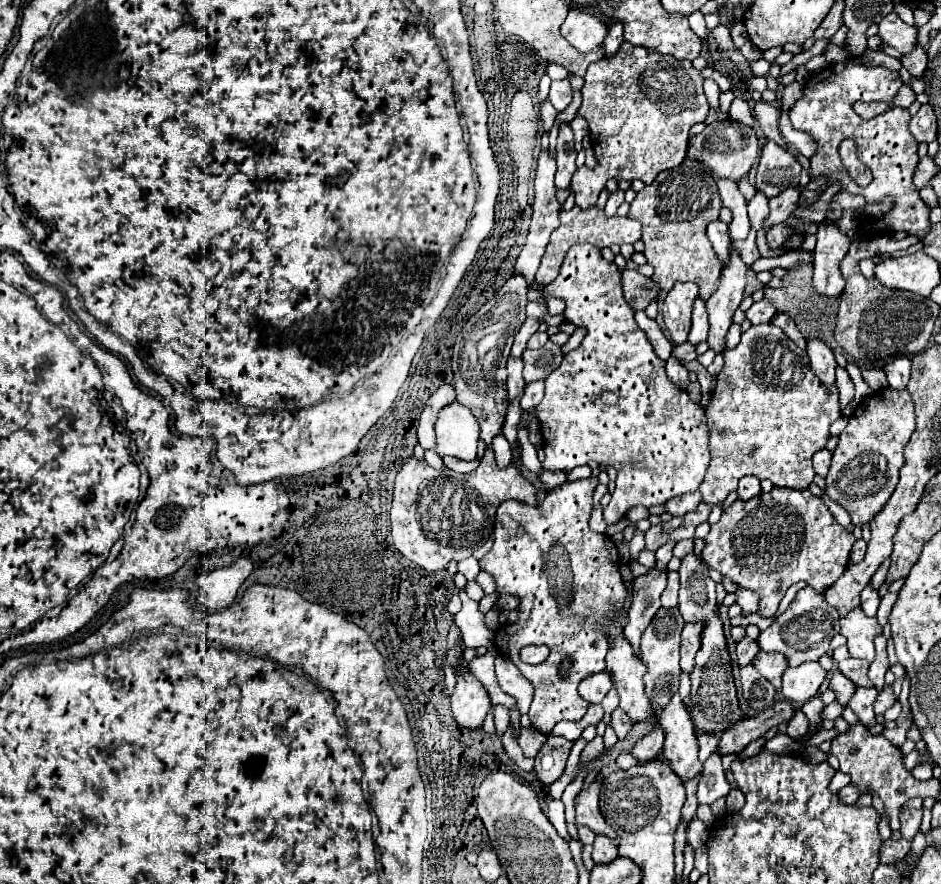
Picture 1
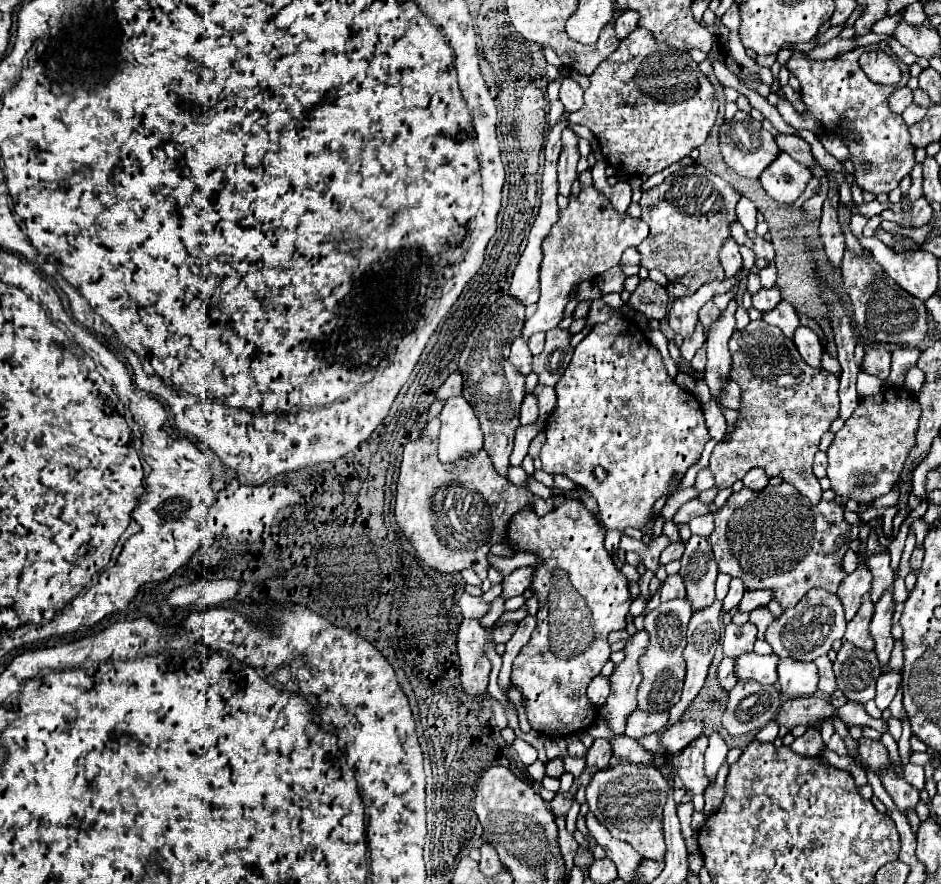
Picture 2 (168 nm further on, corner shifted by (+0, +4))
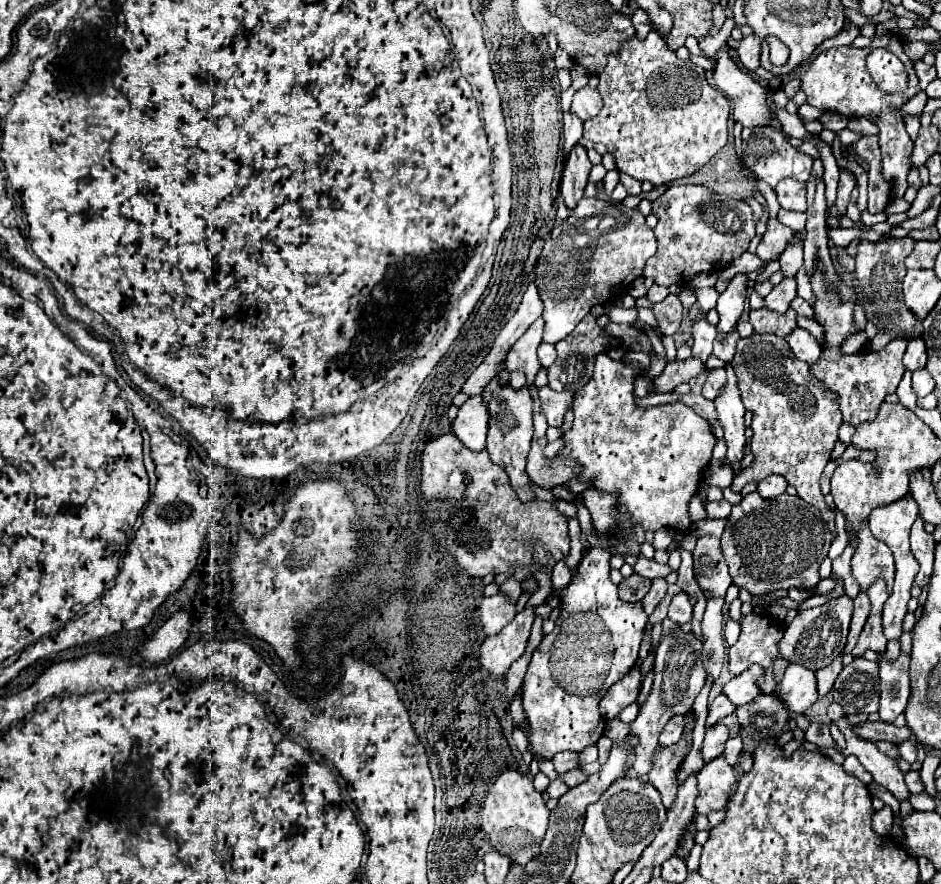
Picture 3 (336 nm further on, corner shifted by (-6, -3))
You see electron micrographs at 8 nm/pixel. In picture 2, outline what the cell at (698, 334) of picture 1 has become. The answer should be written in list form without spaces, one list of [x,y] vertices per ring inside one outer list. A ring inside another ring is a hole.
[[[697,322],[697,326],[695,326],[695,334],[691,336],[691,338],[687,338],[687,340],[683,340],[683,344],[681,344],[681,356],[685,358],[685,362],[689,364],[691,362],[691,358],[693,358],[693,354],[701,348],[705,344],[705,334],[703,334],[703,324],[701,322]]]

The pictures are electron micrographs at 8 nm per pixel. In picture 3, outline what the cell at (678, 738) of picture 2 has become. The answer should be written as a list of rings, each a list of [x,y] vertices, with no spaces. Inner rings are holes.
[[[723,723],[713,725],[707,733],[705,733],[705,741],[703,741],[703,757],[705,761],[713,761],[715,757],[723,755],[725,751],[725,741],[729,739],[729,729]]]

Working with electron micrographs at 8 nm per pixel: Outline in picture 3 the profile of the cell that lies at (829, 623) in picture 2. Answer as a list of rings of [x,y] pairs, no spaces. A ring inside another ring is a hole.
[[[845,595],[839,599],[831,599],[819,607],[799,611],[793,623],[785,629],[785,635],[781,639],[781,655],[789,663],[807,665],[807,669],[811,671],[817,671],[829,665],[837,655],[843,653],[851,615],[853,615],[853,601]]]

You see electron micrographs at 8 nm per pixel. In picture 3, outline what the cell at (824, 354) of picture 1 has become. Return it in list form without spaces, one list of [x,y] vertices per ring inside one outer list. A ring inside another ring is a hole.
[[[793,329],[785,341],[789,341],[791,351],[795,353],[797,359],[813,365],[813,361],[817,361],[817,357],[821,355],[821,345],[817,343],[817,339],[805,331],[805,329]]]

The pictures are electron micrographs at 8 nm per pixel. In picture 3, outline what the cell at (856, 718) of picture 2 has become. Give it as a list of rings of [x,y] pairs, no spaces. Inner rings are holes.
[[[911,737],[909,741],[901,743],[901,745],[899,745],[899,753],[901,753],[901,757],[903,757],[907,763],[913,765],[913,763],[917,761],[917,739]]]

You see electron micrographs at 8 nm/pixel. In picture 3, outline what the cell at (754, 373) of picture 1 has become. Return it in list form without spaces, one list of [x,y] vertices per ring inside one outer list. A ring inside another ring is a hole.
[[[753,333],[747,339],[739,339],[733,369],[741,401],[745,409],[753,413],[751,451],[755,463],[735,475],[731,489],[739,493],[749,481],[761,481],[773,473],[787,477],[787,481],[797,489],[797,495],[821,511],[833,537],[837,537],[835,513],[825,505],[819,489],[821,473],[831,457],[837,443],[837,431],[843,423],[837,395],[829,393],[829,389],[809,373],[809,365],[797,361],[787,341],[777,335]]]

